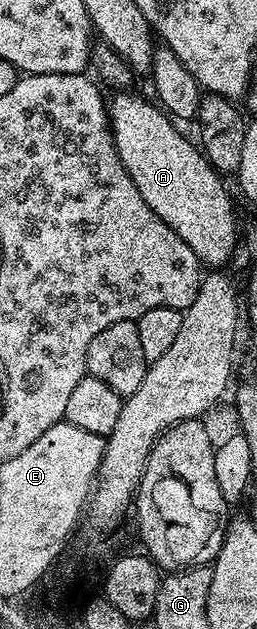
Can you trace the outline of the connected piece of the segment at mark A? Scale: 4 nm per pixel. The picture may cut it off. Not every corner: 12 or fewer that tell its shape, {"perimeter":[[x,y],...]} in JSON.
{"perimeter":[[115,93],[137,193],[219,269],[237,245],[227,187],[150,98]]}

